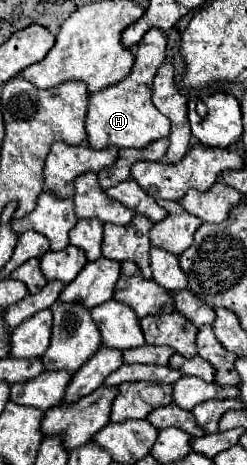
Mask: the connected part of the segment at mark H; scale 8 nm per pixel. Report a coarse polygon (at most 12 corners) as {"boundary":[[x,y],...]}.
{"boundary":[[149,30],[131,74],[89,96],[91,148],[169,136],[151,88],[165,34]]}

